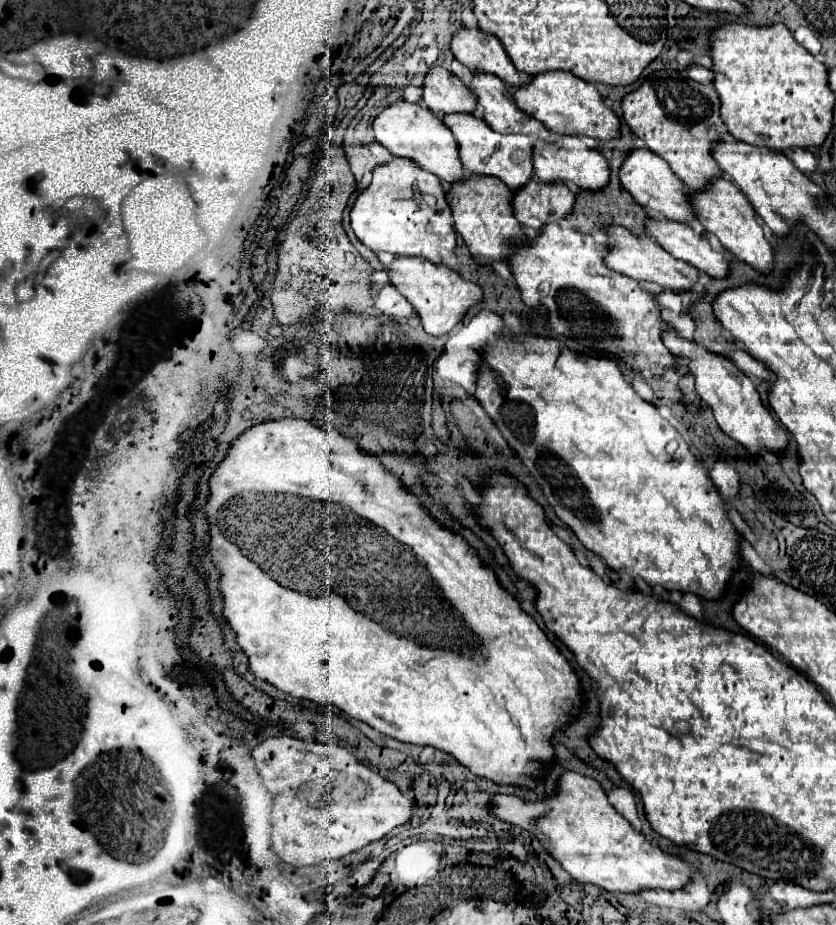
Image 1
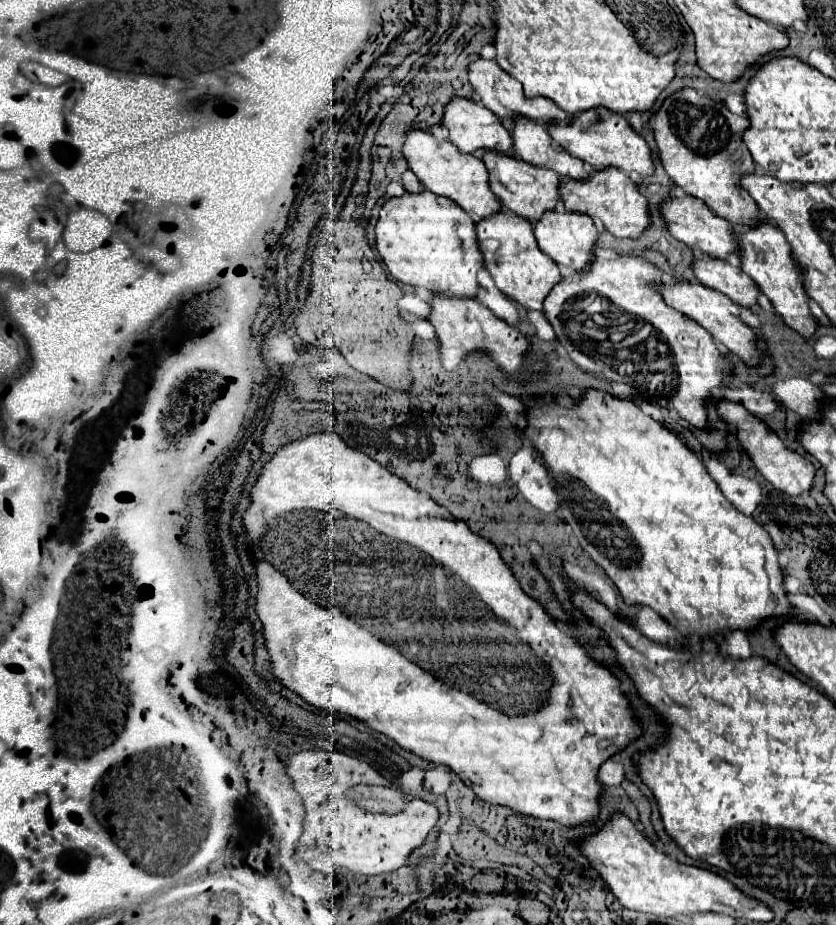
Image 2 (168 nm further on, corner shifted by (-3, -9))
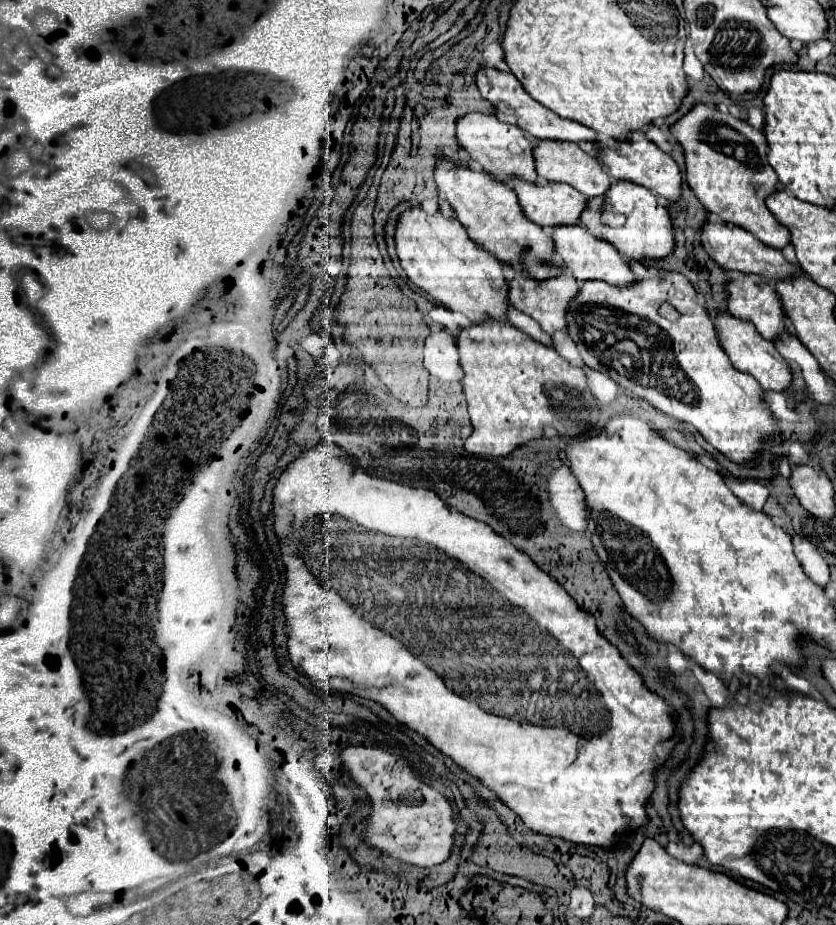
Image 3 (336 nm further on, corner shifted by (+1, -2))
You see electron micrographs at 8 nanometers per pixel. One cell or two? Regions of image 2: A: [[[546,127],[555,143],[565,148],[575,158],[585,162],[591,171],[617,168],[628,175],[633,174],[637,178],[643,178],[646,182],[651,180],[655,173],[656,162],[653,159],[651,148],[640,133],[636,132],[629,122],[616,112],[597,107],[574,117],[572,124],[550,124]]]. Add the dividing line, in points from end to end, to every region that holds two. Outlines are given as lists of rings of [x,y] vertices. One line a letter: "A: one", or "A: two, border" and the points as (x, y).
A: one

